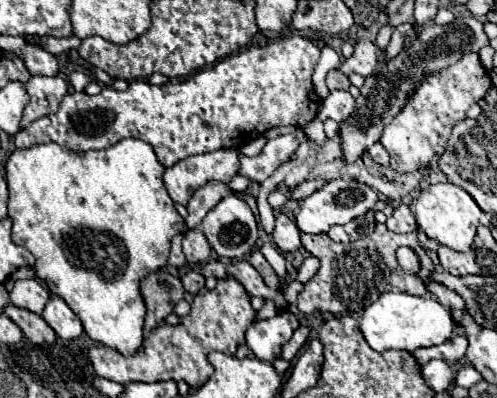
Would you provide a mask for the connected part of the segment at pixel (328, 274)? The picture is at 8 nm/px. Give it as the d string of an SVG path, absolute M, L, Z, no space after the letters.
M376 222L376 228L372 234L358 238L356 242L348 244L336 244L326 234L300 234L302 246L320 258L320 270L318 274L306 284L306 288L298 294L298 310L304 314L310 312L332 312L334 316L342 314L362 314L362 310L372 304L382 292L394 290L394 292L408 292L416 296L426 296L424 282L420 276L408 276L398 264L394 250L400 244L408 244L410 248L416 248L420 252L420 260L424 264L424 272L432 274L432 260L428 258L426 250L418 244L418 238L414 232L410 234L394 234L384 224Z

